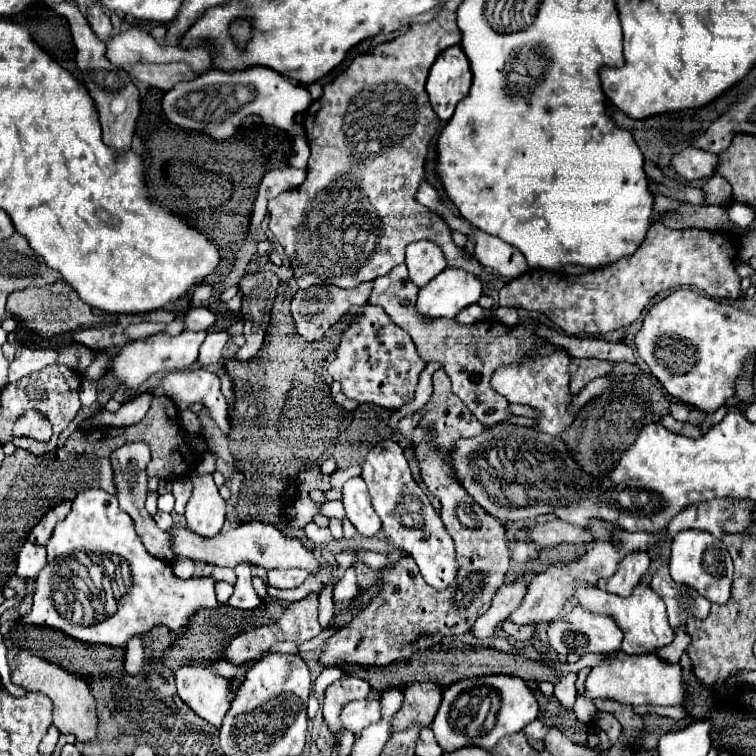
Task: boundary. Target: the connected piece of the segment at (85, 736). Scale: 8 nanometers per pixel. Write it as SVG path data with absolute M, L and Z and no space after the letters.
M19 651L19 655L15 657L15 665L17 667L11 673L11 681L15 685L19 685L19 687L25 687L27 691L45 693L53 701L53 711L55 711L53 725L61 733L65 733L65 735L71 733L81 743L87 743L87 741L97 737L97 723L99 723L99 719L97 719L97 703L95 703L87 683L81 677L61 669L55 663L43 661L39 657L31 655L29 651Z

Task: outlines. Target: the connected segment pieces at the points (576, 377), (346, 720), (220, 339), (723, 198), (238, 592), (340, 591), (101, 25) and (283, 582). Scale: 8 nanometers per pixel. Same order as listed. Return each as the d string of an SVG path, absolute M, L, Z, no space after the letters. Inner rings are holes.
M571 359L571 391L577 395L595 377L607 375L613 369L609 361L601 359Z
M367 697L363 701L353 701L341 711L341 721L351 733L361 733L367 725L379 721L381 705L379 697Z
M215 331L215 333L209 333L199 349L199 359L197 363L201 367L207 367L207 365L213 365L221 359L221 353L223 353L223 347L227 345L229 341L229 333L227 331Z
M719 173L709 177L701 191L705 193L705 205L725 205L731 199L731 185Z
M241 565L241 569L235 569L237 581L235 581L235 593L227 601L229 607L241 609L241 611L253 611L261 605L261 599L257 597L253 583L251 583L251 565Z
M354 569L346 570L345 575L339 580L333 589L333 598L336 602L345 599L344 592L347 592L347 600L350 600L358 594L357 577Z
M93 3L93 5L87 9L87 21L89 21L91 29L95 31L95 35L97 35L101 41L107 41L107 37L113 35L113 25L111 25L109 17L103 13L103 9L101 9L99 3Z
M271 569L271 571L267 571L267 583L275 589L299 587L307 577L309 577L309 573L301 571L301 569Z

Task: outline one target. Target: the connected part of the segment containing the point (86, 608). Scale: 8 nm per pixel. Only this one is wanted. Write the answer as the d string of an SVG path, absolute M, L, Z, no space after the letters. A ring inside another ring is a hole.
M87 489L75 497L71 513L57 523L47 543L47 565L35 579L33 609L18 621L21 625L61 631L83 643L123 647L133 635L147 633L159 625L179 631L199 609L211 607L217 607L213 577L187 581L175 577L169 563L147 553L133 529L131 517L119 509L115 495L101 489ZM81 549L103 553L103 563L107 561L105 555L117 555L131 567L131 587L127 587L123 595L115 599L115 607L107 607L107 613L101 603L87 603L87 591L83 591L83 587L71 587L71 579L65 577L65 559Z

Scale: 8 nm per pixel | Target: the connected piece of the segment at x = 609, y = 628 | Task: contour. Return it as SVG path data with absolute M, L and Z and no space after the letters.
M581 605L571 607L571 611L567 615L551 621L547 627L547 637L549 637L551 649L557 655L569 655L569 653L577 653L577 655L603 653L603 655L607 655L607 653L613 653L615 649L621 649L621 641L623 641L623 633L611 617L591 613L587 609L581 609Z

